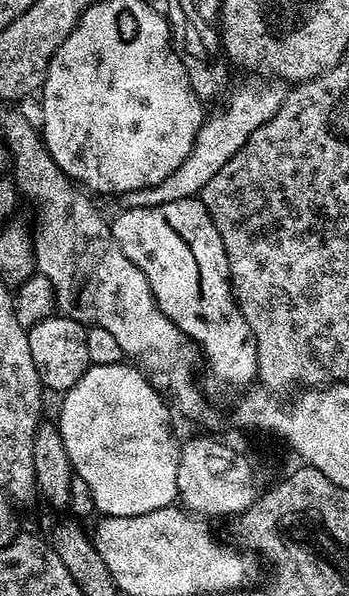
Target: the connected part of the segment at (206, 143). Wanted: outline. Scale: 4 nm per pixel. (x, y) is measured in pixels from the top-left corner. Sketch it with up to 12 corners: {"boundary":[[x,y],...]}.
{"boundary":[[245,85],[206,116],[163,183],[120,194],[125,209],[196,198],[279,111],[282,90]]}

